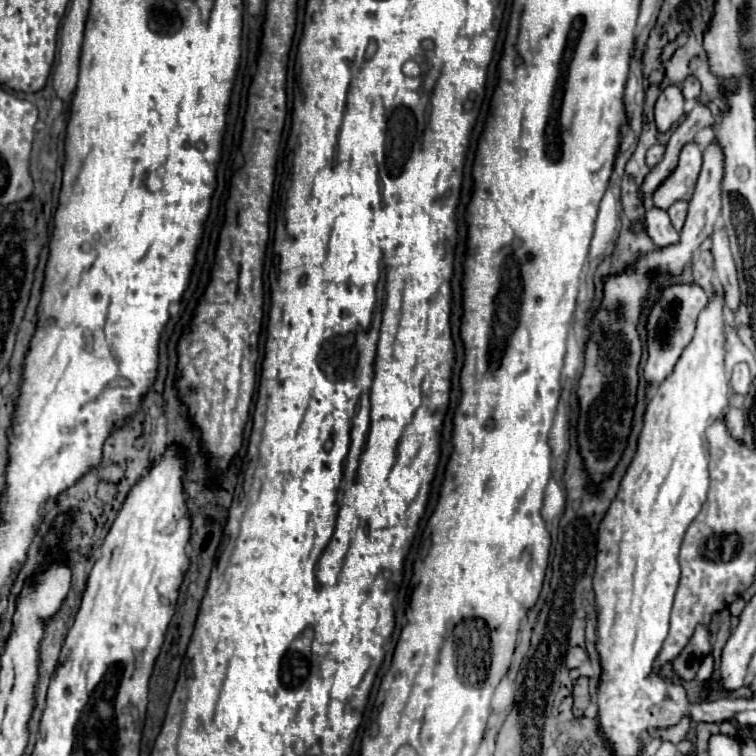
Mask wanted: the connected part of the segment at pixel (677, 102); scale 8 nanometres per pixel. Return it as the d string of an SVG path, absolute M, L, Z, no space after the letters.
M668 86L656 100L654 120L658 132L670 130L670 126L684 114L684 96L678 86Z

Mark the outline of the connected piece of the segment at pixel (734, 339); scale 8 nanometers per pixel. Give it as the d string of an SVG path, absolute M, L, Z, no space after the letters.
M726 328L726 342L728 342L728 356L726 356L728 368L732 368L738 362L754 362L754 356L750 356L750 350L740 342L736 330Z

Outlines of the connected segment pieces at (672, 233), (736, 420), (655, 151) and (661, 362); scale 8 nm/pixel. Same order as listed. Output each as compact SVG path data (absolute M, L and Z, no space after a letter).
M650 208L646 210L646 234L652 238L652 242L656 246L670 246L678 242L678 232L674 230L674 226L670 224L668 212L660 210L660 208Z
M730 408L726 414L726 422L728 422L728 430L736 440L742 440L744 436L744 412L740 408Z
M656 144L656 146L652 146L650 150L648 150L648 154L646 154L646 164L652 168L652 166L656 166L660 160L662 160L662 156L664 156L664 146L662 144Z
M676 284L662 292L656 306L650 312L648 320L648 362L644 368L646 382L660 384L678 362L678 356L682 354L682 348L690 342L690 336L694 336L694 324L698 318L698 312L708 304L708 294L702 292L696 284Z

